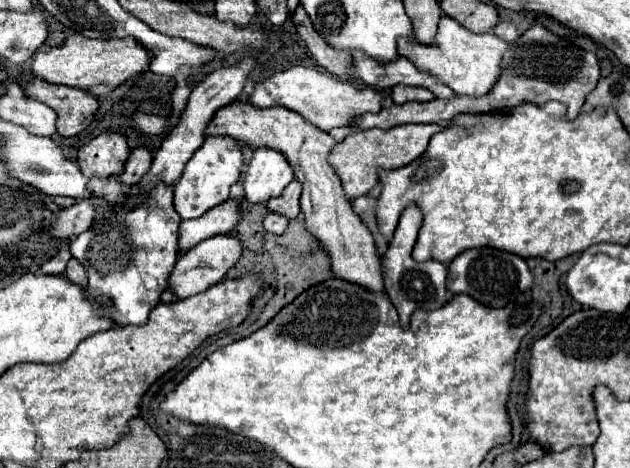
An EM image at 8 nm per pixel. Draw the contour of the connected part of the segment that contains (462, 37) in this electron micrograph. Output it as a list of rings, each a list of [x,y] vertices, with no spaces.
[[[442,16],[438,22],[438,34],[432,46],[418,44],[414,38],[400,38],[400,56],[406,56],[422,72],[432,74],[438,82],[444,82],[454,94],[484,96],[500,76],[500,60],[508,50],[508,44],[496,34],[474,34],[460,26],[454,18]]]

